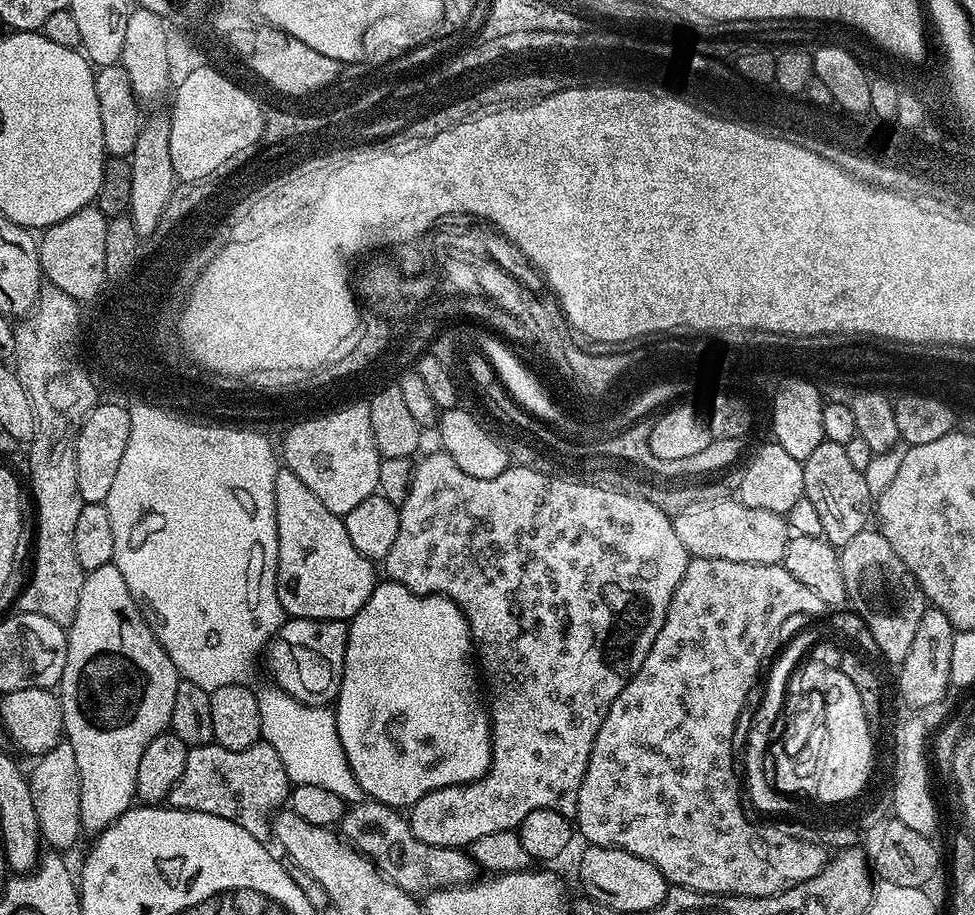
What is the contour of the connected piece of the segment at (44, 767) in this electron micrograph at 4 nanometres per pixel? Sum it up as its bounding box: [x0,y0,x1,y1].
[27,742,84,854]

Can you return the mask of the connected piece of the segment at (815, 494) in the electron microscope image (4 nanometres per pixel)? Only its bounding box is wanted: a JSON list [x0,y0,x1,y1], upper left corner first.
[802,440,874,550]

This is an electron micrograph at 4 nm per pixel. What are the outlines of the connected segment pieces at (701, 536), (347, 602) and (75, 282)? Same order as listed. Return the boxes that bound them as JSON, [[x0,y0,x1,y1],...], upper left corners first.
[[674,499,790,564],[274,467,378,621],[38,206,109,302]]

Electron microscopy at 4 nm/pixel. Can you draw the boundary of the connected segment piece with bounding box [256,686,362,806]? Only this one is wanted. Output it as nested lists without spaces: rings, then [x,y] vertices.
[[[275,686],[259,689],[256,697],[262,714],[260,735],[263,743],[274,746],[278,758],[282,758],[289,781],[293,785],[322,786],[330,790],[330,794],[338,794],[348,806],[361,803],[358,778],[354,778],[338,738],[335,711],[328,706],[298,702]]]

